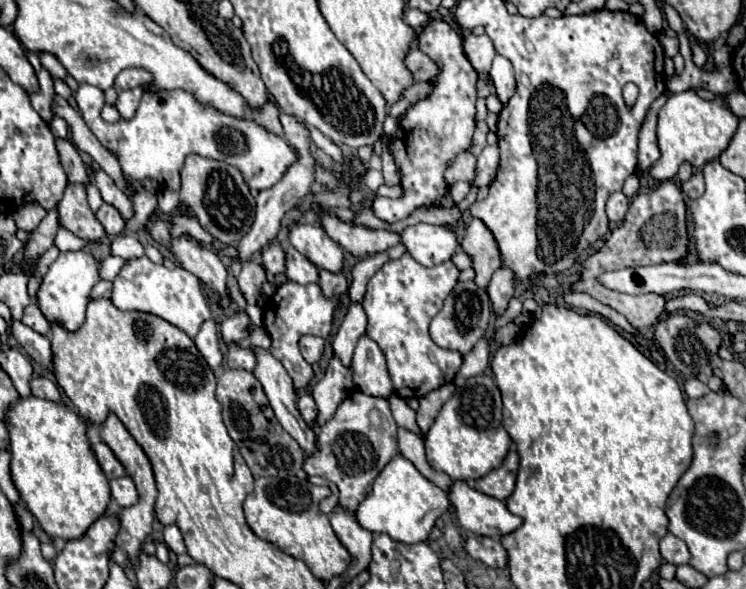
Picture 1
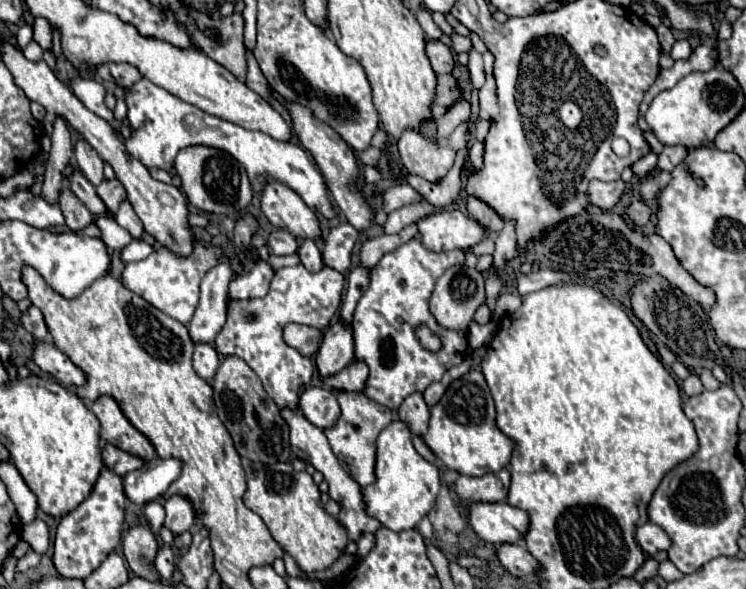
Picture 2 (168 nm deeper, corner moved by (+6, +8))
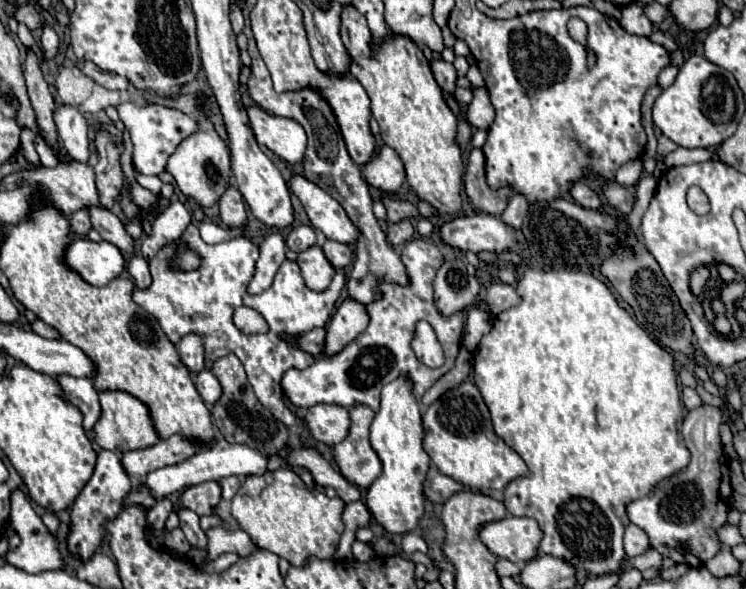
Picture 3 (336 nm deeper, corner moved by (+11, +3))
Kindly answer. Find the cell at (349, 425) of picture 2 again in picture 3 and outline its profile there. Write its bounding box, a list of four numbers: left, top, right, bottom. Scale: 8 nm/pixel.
[333,406,381,488]

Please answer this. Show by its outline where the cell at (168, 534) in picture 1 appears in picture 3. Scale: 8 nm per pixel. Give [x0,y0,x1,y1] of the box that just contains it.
[175,480,221,516]

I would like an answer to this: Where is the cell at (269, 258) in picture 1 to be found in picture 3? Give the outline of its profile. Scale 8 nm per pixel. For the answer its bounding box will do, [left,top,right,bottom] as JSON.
[287,226,317,252]

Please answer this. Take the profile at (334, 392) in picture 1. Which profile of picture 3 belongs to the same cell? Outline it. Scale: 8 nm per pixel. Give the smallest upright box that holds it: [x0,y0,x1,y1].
[325,298,369,354]

